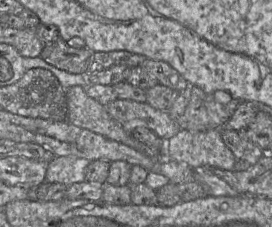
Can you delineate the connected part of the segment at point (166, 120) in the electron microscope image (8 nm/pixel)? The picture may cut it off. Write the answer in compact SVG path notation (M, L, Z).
M115 99L106 108L127 132L144 126L163 140L169 140L181 130L178 122L170 116L168 111L156 109L147 102Z

